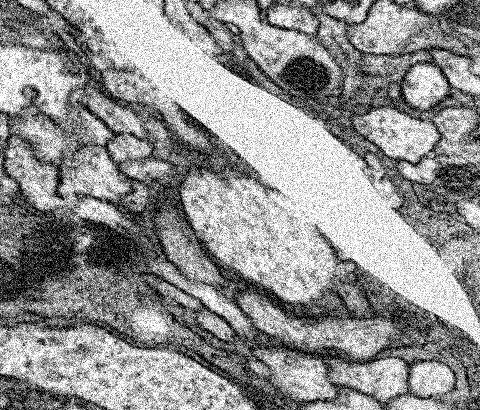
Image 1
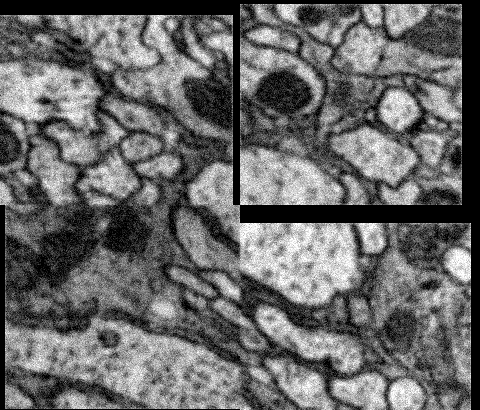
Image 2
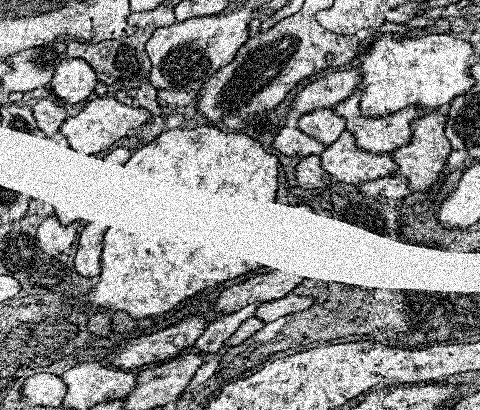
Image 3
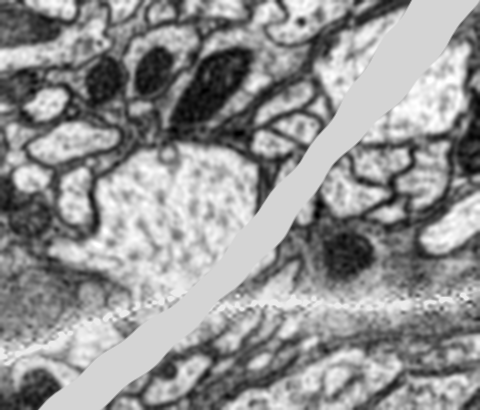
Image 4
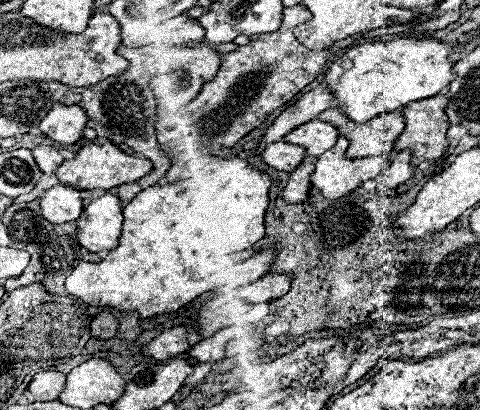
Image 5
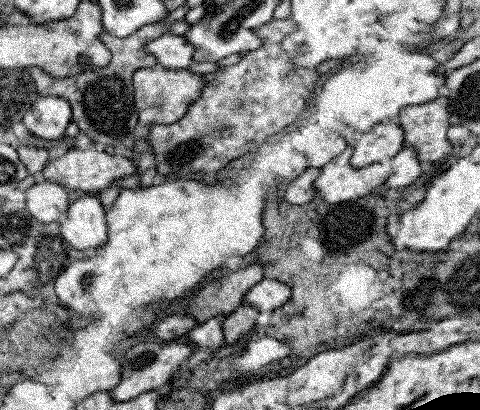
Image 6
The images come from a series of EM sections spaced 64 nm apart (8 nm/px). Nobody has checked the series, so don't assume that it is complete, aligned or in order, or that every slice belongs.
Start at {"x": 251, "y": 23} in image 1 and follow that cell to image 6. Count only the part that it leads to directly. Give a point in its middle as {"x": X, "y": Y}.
{"x": 162, "y": 96}

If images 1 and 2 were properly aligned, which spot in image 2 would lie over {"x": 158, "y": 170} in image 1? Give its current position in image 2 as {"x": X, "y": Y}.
{"x": 164, "y": 164}

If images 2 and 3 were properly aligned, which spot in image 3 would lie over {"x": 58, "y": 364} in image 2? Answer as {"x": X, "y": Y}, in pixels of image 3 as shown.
{"x": 422, "y": 369}

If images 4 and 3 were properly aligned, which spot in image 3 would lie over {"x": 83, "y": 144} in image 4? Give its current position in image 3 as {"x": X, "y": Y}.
{"x": 118, "y": 127}

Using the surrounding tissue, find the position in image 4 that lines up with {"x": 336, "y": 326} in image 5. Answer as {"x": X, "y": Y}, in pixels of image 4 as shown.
{"x": 358, "y": 343}

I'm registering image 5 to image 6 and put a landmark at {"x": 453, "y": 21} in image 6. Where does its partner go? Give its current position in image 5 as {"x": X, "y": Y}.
{"x": 454, "y": 11}

